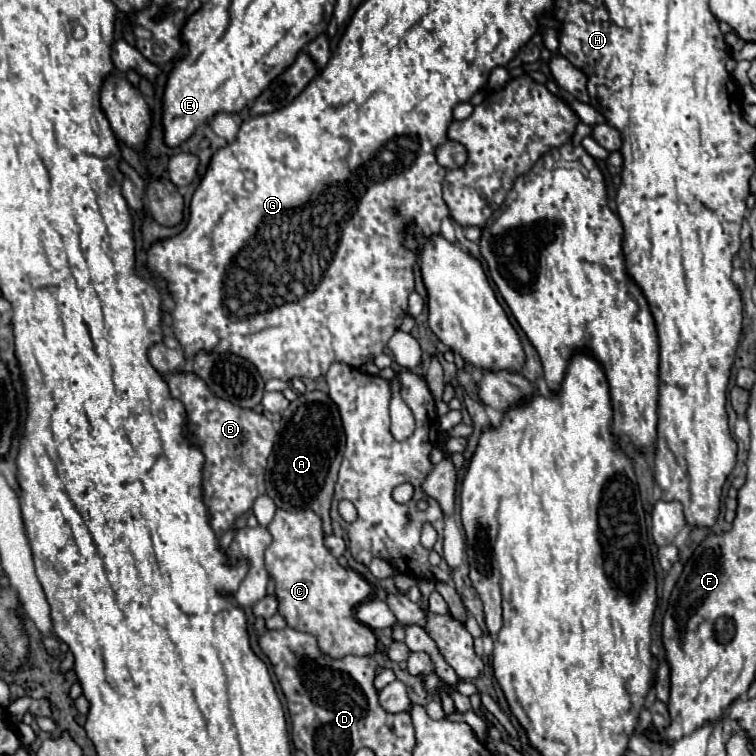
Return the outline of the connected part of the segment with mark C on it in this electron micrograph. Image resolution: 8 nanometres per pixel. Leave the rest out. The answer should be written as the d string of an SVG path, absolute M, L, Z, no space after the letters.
M278 509L274 519L268 525L272 535L272 545L266 549L266 571L274 579L276 585L276 599L278 599L278 613L286 619L288 627L296 631L314 633L318 637L318 647L332 659L344 655L372 655L376 651L376 637L372 629L364 623L354 619L354 609L364 603L372 593L372 585L352 569L342 567L330 551L324 547L324 533L322 533L322 519L310 511L284 511Z

